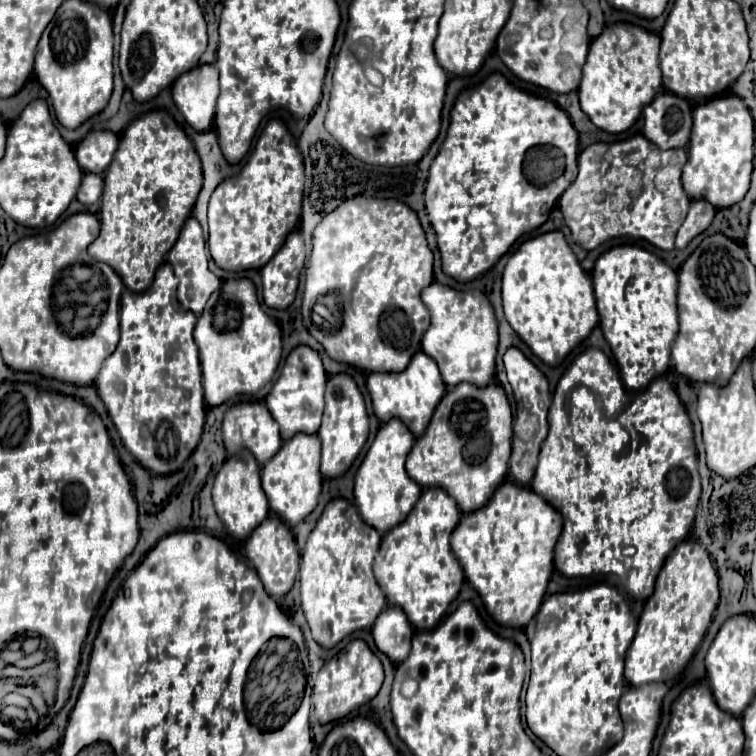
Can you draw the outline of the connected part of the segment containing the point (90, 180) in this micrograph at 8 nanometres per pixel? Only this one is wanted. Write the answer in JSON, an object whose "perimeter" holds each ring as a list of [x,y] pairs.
{"perimeter":[[[86,172],[84,178],[82,178],[82,184],[78,188],[78,200],[82,204],[94,204],[100,196],[102,196],[102,188],[104,188],[104,180],[100,174],[92,174],[92,172]]]}

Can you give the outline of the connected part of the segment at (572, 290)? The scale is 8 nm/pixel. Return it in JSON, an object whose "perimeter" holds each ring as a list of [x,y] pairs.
{"perimeter":[[[560,230],[522,242],[508,258],[502,276],[502,302],[510,326],[550,366],[558,366],[598,324],[592,278],[582,270]]]}

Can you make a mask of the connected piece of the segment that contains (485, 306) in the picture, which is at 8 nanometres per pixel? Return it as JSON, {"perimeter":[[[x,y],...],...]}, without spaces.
{"perimeter":[[[434,280],[422,290],[422,302],[430,312],[430,328],[424,332],[422,350],[436,360],[442,380],[450,386],[458,382],[472,382],[476,386],[490,384],[496,368],[498,326],[488,298],[478,290],[460,292]]]}

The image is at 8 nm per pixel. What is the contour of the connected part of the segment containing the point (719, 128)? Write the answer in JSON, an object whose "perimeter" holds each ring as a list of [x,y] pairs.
{"perimeter":[[[736,94],[714,96],[694,108],[694,126],[688,144],[688,162],[682,172],[682,184],[690,198],[704,196],[716,208],[740,202],[750,186],[754,158],[754,120],[748,106]]]}

